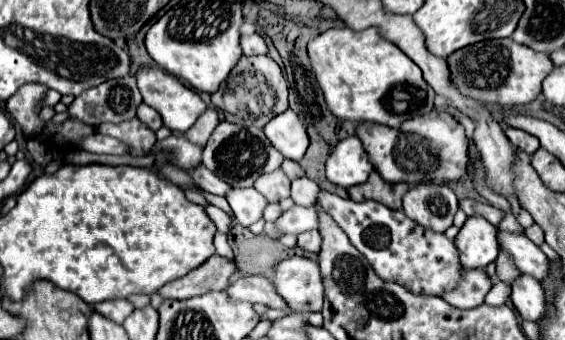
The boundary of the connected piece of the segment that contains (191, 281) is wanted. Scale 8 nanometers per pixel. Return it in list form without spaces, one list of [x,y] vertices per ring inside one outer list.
[[[212,255],[200,267],[192,269],[188,275],[172,283],[166,283],[162,289],[158,289],[158,295],[170,301],[186,301],[208,291],[220,291],[228,287],[228,277],[232,275],[232,271],[234,267],[226,257]]]

